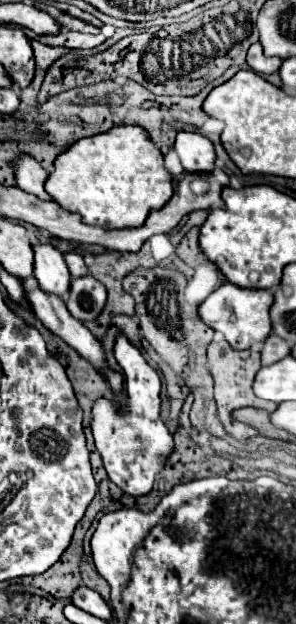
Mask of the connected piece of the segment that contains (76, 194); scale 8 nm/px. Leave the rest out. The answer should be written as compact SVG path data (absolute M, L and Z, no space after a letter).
M118 126L110 132L76 140L54 160L54 170L46 180L46 192L66 212L82 216L84 224L100 228L132 228L142 226L150 210L158 210L172 196L172 178L164 168L162 152L150 142L146 130L138 126Z

